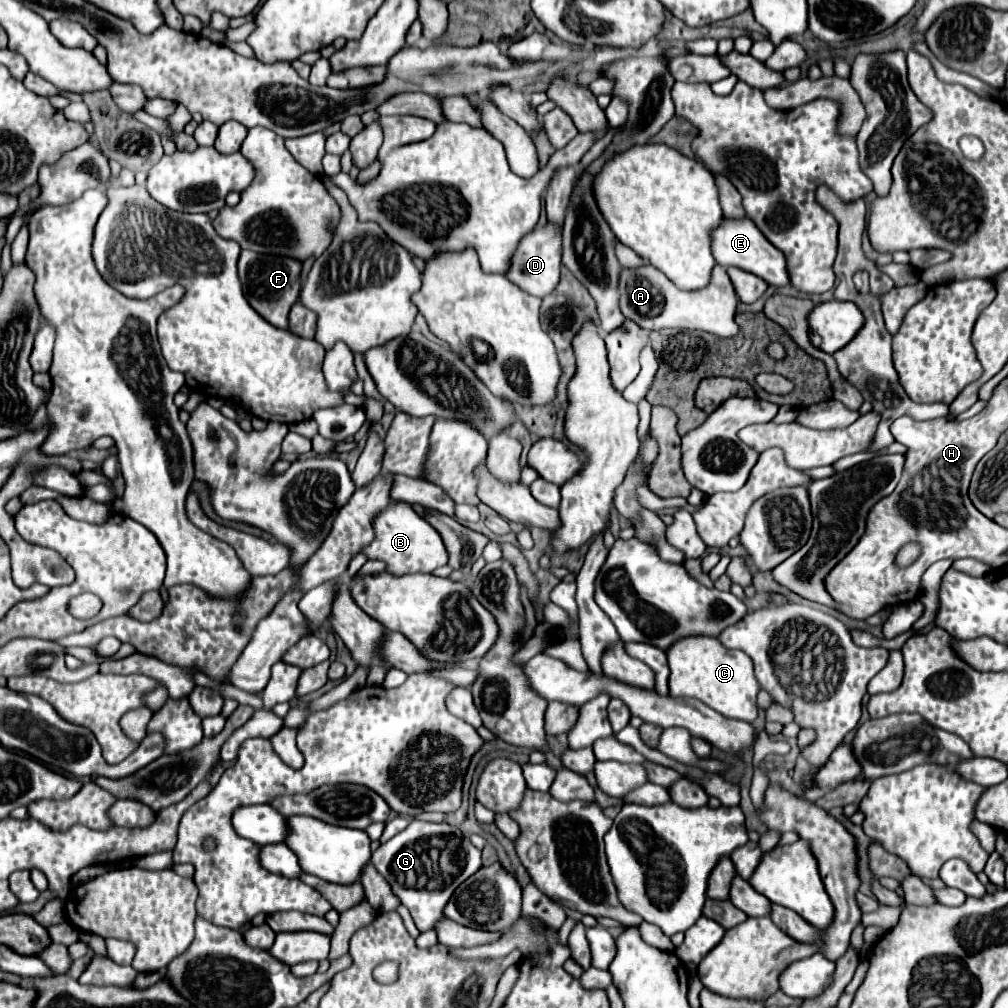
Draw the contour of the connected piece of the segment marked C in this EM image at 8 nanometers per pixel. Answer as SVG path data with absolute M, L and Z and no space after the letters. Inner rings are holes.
M690 637L674 643L666 655L670 665L670 697L698 699L730 719L742 719L748 723L758 719L756 695L760 685L754 677L752 659L744 651L726 649L712 637Z

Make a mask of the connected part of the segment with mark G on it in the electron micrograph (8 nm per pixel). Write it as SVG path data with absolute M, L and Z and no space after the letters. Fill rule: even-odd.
M412 819L404 831L400 831L390 841L382 843L372 853L372 865L390 883L392 891L398 895L402 905L410 909L416 927L420 931L428 931L442 917L444 905L452 897L454 889L482 867L482 851L476 849L458 827L452 827L448 823L428 823ZM430 845L440 845L438 867L434 867L434 863L430 861ZM436 871L440 871L442 879L434 877Z

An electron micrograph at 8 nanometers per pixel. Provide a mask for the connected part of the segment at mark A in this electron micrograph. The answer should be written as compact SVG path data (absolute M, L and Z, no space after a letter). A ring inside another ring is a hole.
M644 265L638 269L624 269L620 283L620 309L626 319L632 319L640 327L648 331L660 329L698 329L712 333L722 339L732 339L738 335L736 323L736 307L738 297L732 287L726 269L716 265L712 271L712 281L708 287L698 291L682 291L656 267Z

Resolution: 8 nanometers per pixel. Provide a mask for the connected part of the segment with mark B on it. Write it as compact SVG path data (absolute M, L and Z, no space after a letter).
M392 501L384 507L374 519L374 541L368 543L360 553L368 559L378 559L386 563L386 571L390 575L406 575L406 573L432 573L434 569L448 563L448 551L438 535L438 531L418 513L412 511L410 503Z

